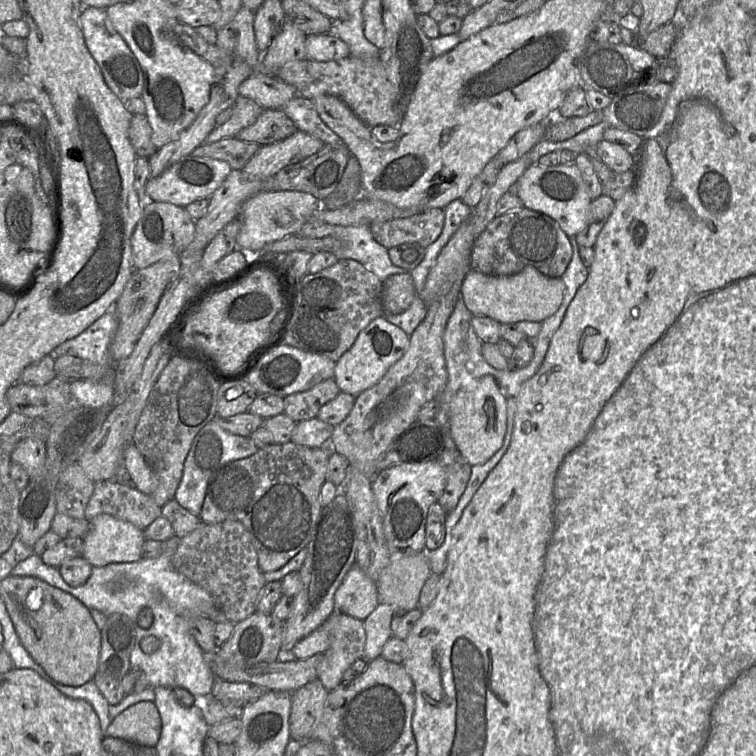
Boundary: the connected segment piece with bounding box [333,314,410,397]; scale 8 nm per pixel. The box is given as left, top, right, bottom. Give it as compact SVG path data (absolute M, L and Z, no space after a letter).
M383 314L359 333L351 348L336 362L333 379L340 391L356 397L376 385L389 368L404 356L409 344L410 337L401 328L390 323Z

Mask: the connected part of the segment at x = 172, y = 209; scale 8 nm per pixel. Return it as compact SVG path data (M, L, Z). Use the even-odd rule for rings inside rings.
M144 200L142 215L131 237L133 254L133 272L146 268L167 255L183 252L193 241L195 223L188 214L186 207L168 202Z

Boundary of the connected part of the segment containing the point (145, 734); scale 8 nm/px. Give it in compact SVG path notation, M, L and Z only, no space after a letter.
M138 702L115 717L105 736L147 747L155 747L160 739L162 721L154 702Z

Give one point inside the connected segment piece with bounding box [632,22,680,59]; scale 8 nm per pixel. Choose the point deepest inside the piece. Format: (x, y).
(659, 43)

